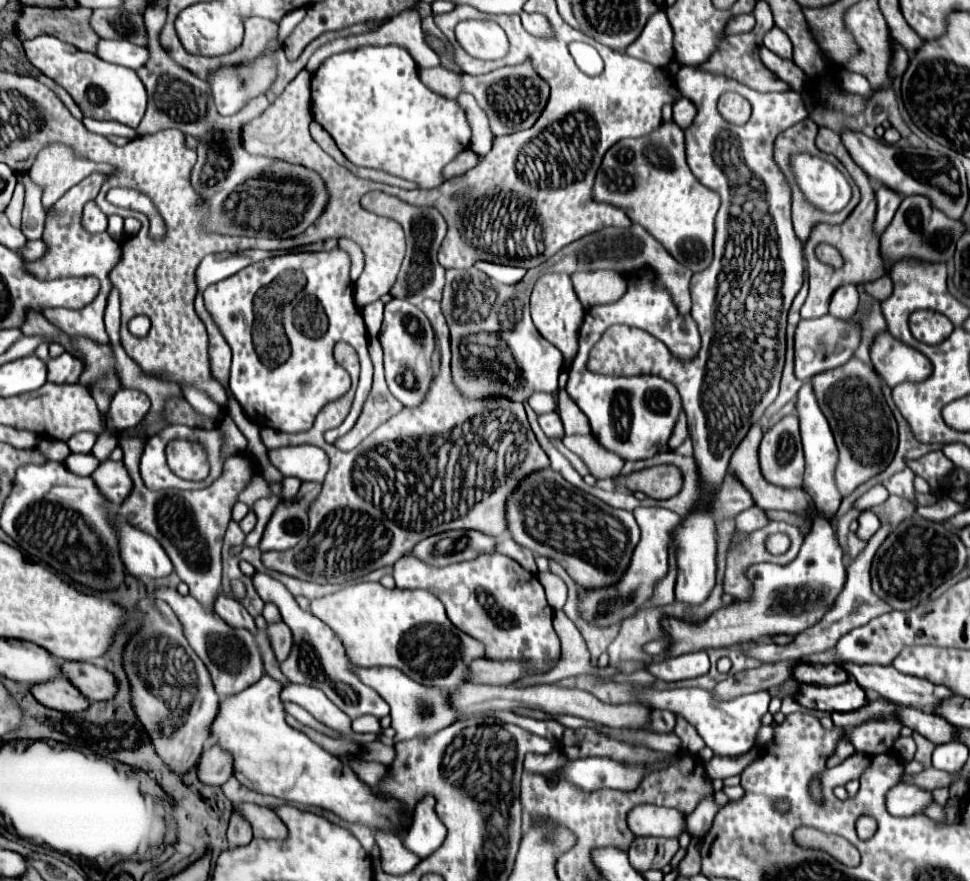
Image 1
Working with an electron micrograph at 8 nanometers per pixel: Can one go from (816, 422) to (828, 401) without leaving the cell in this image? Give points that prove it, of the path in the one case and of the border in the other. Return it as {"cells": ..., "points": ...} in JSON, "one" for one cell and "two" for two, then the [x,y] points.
{"cells":"two","points":[[810,381],[812,382],[819,408],[821,408],[821,412],[823,412],[828,420],[838,448],[838,462],[834,474]]}

